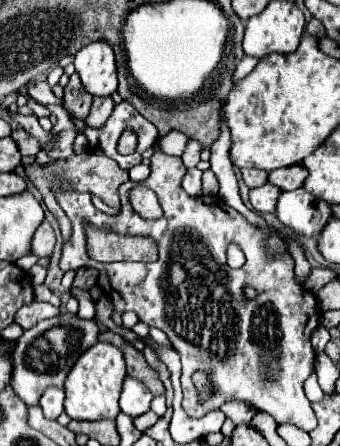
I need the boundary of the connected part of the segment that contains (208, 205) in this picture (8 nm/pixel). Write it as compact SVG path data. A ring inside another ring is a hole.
M159 142L153 144L153 156L151 156L151 174L147 180L139 182L139 186L151 188L159 204L163 208L163 218L161 220L143 220L131 206L129 202L129 190L135 188L135 182L125 182L119 190L121 194L121 212L117 216L109 216L101 210L97 210L91 202L91 194L61 194L59 204L65 210L67 218L73 224L71 238L63 244L63 256L59 262L59 268L63 272L67 270L77 270L77 268L95 268L99 270L99 288L113 300L115 310L119 314L123 312L135 312L141 322L145 322L151 328L159 328L167 334L169 342L181 356L183 364L183 376L181 376L181 386L183 386L183 408L189 416L201 418L205 412L219 408L227 400L247 400L251 402L257 410L263 410L271 414L277 424L287 422L295 424L303 430L313 430L317 426L315 412L311 408L309 398L303 392L303 382L313 370L313 348L309 344L311 332L319 326L317 322L317 306L315 302L309 302L307 292L297 284L295 274L293 274L293 258L291 256L281 256L279 260L267 260L265 256L265 246L263 246L263 232L259 228L253 228L239 212L223 204L217 196L201 196L201 198L191 198L185 194L181 188L183 180L183 170L185 164L179 156L169 156L163 154L159 148ZM91 224L99 230L105 232L115 232L115 234L141 234L141 236L151 236L159 244L159 260L157 262L111 262L103 264L93 258L89 258L87 252L87 236L85 236L85 226ZM237 244L243 254L245 254L245 264L241 268L229 268L227 266L227 246ZM193 372L205 372L211 380L213 394L207 396L205 400L199 400L199 392L191 382Z

